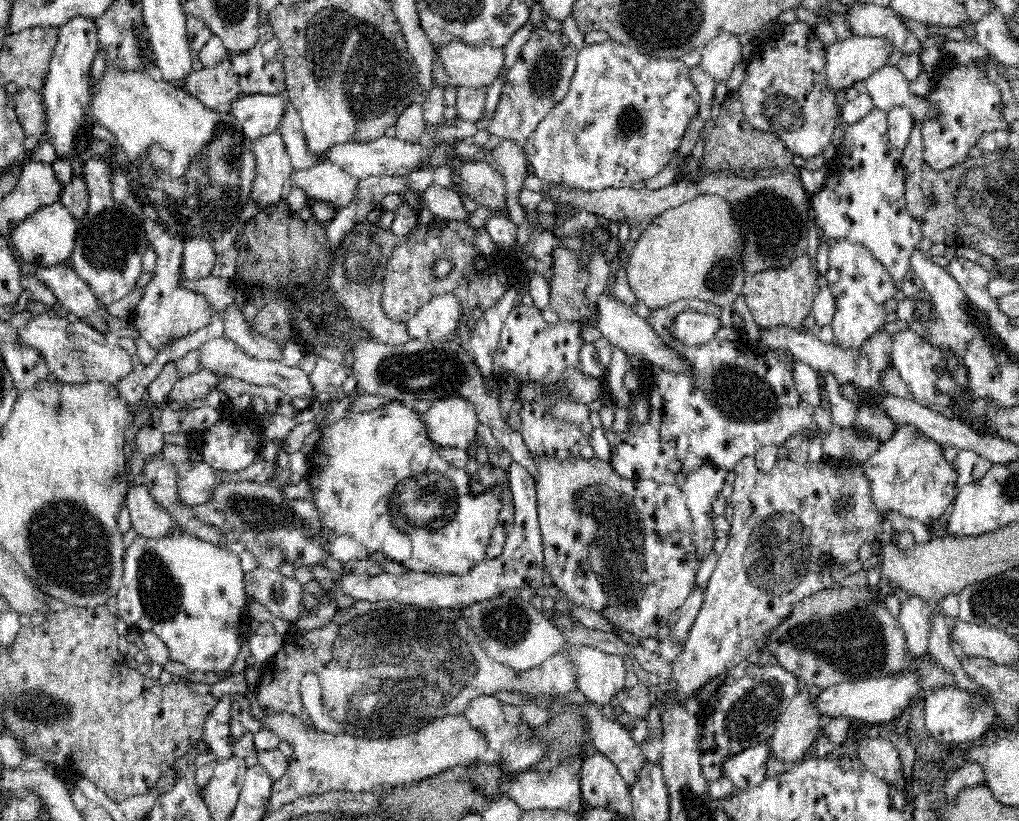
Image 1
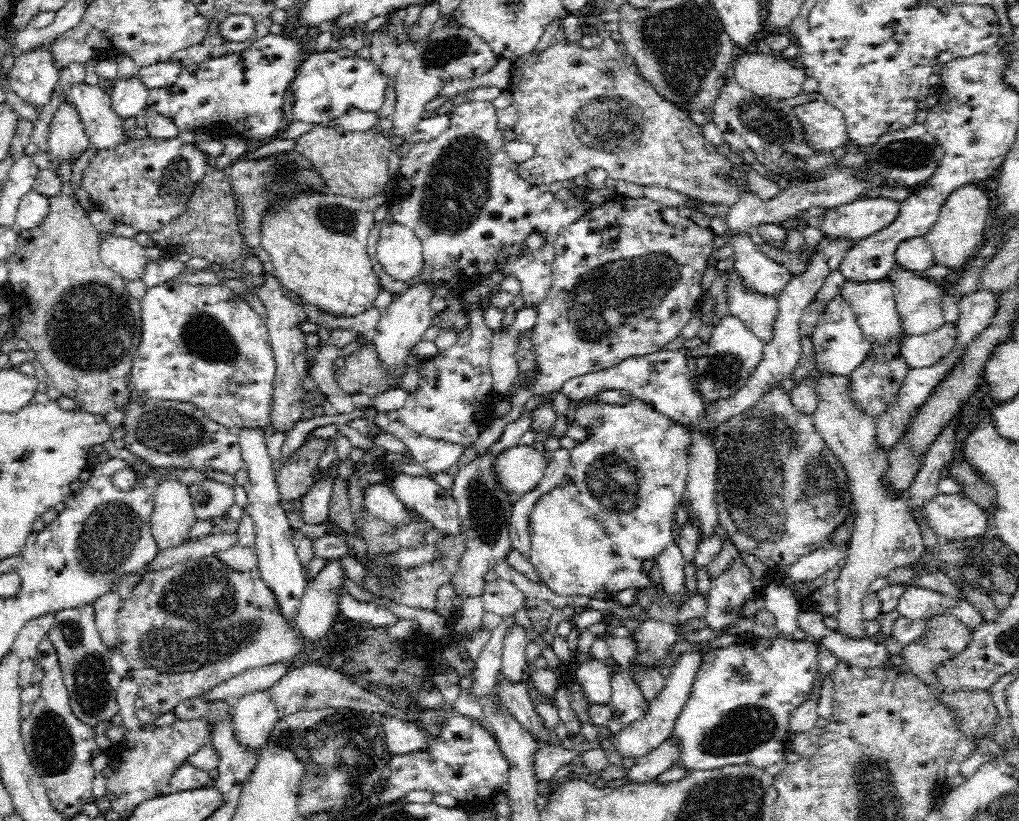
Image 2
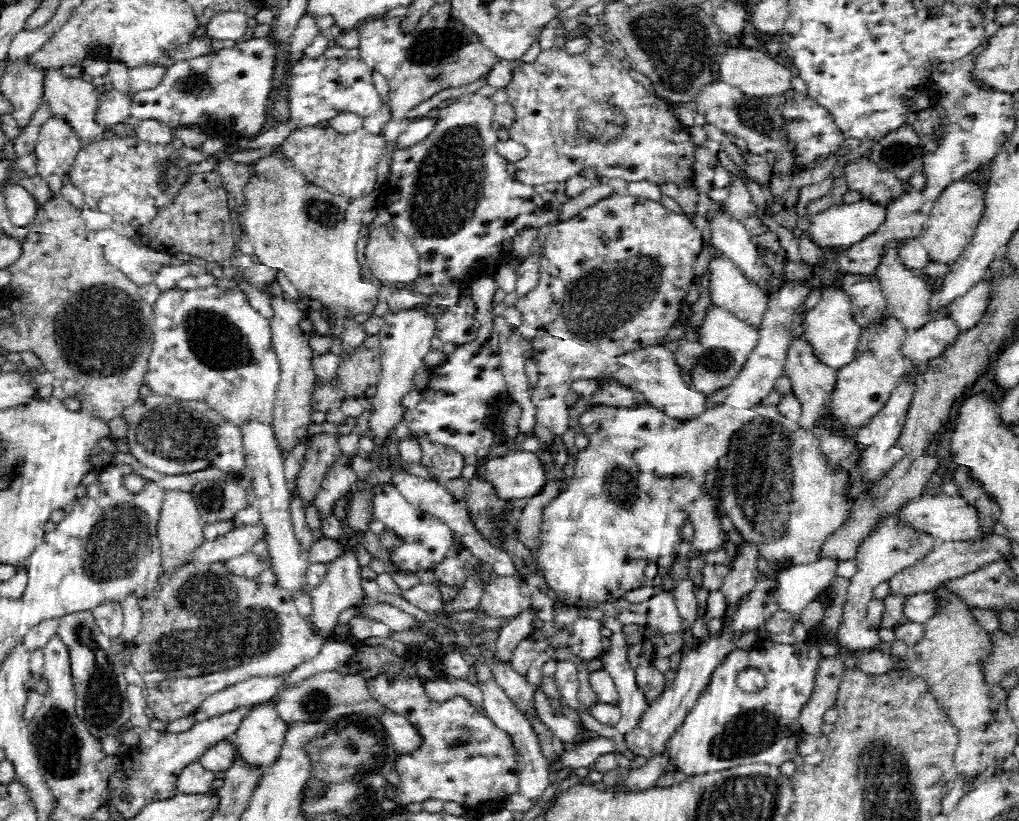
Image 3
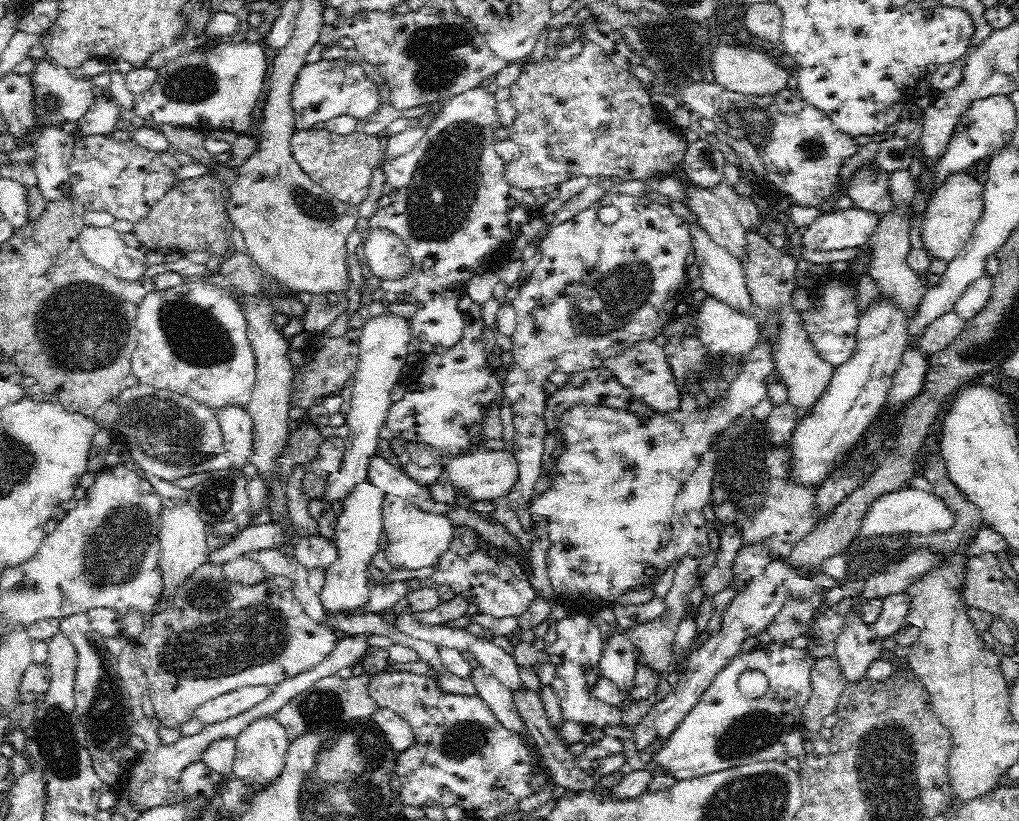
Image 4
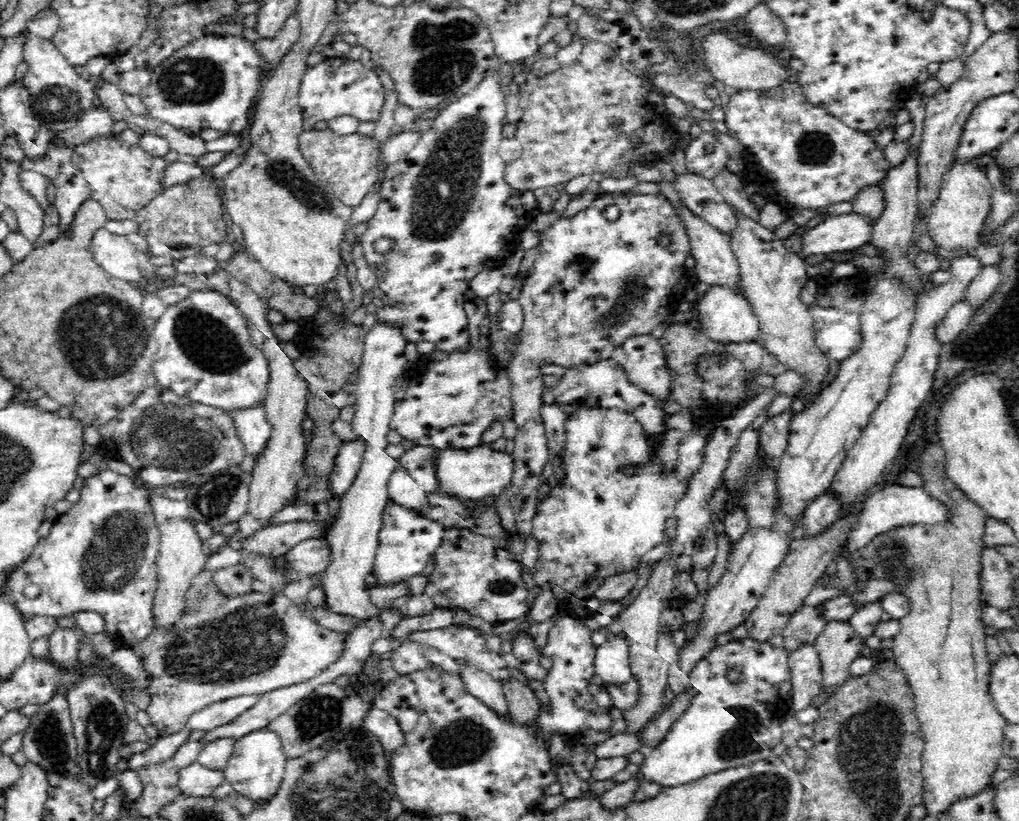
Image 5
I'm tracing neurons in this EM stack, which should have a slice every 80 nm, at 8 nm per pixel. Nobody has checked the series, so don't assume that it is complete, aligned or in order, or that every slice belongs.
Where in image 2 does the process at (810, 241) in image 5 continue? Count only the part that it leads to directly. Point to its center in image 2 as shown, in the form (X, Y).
(856, 221)

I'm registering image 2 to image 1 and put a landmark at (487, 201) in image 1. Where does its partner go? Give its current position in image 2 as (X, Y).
(306, 466)

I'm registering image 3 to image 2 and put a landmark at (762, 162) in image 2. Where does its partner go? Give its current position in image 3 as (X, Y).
(754, 160)

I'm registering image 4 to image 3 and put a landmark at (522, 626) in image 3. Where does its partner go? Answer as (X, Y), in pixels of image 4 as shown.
(525, 627)

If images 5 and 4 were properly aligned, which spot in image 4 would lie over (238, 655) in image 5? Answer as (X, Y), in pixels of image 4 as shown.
(242, 652)

